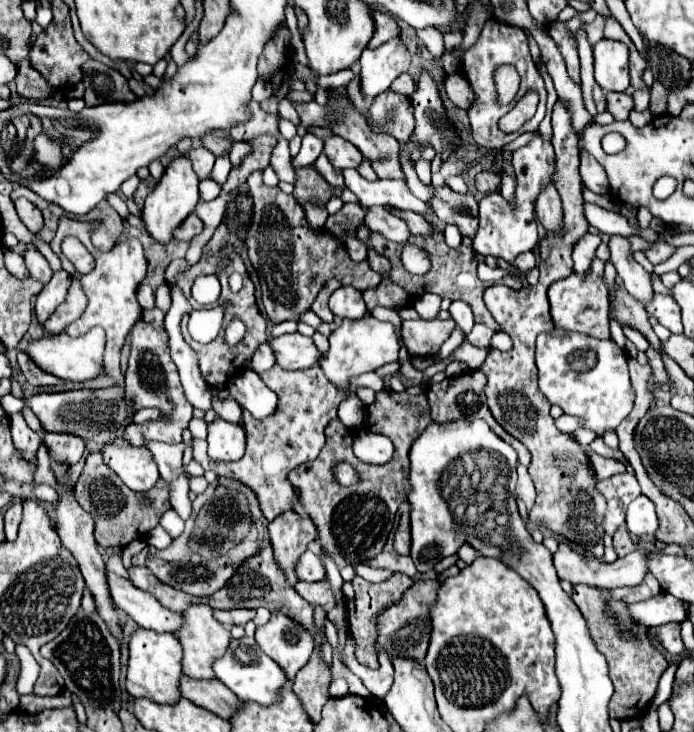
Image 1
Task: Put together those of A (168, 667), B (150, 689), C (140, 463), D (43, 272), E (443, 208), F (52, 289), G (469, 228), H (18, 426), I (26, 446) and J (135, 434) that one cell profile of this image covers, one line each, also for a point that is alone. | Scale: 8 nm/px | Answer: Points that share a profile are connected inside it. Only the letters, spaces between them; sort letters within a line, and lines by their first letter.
A B
C
D
E G
F
H I
J

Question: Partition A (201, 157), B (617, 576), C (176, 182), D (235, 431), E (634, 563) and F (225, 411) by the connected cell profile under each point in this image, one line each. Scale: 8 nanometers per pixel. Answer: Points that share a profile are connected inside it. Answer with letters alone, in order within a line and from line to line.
A
B E
C
D
F

